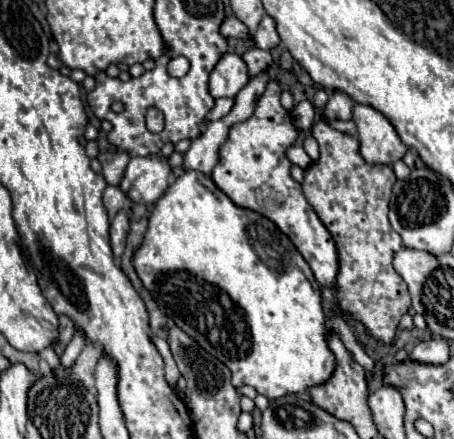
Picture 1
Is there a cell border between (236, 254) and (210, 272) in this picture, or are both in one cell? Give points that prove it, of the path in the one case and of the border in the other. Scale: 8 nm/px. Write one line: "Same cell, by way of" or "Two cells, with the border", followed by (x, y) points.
Same cell, by way of (217, 258)

